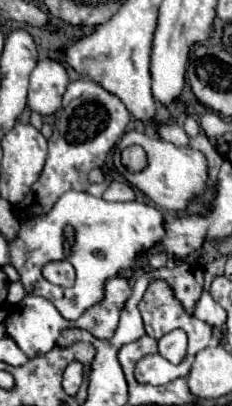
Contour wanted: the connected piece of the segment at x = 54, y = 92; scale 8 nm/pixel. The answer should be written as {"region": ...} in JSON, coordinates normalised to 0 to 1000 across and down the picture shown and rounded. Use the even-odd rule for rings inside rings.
{"region":[[[177,145],[134,180],[125,264],[168,283],[220,283],[263,264],[263,239],[297,204],[272,155],[237,145]]]}

